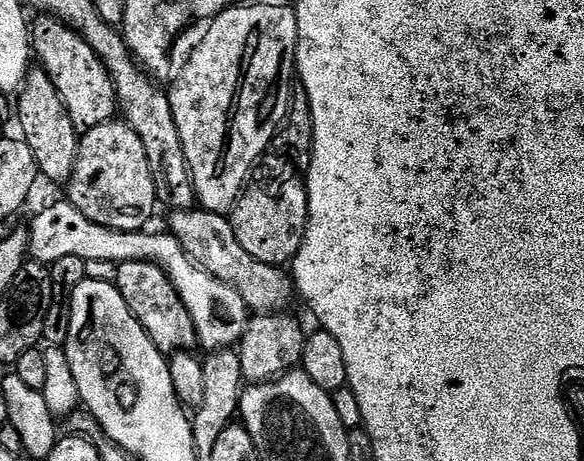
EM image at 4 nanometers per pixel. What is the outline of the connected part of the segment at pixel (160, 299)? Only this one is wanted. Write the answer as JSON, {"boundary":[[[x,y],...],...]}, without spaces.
{"boundary":[[[128,259],[120,263],[118,268],[119,273],[113,277],[113,283],[160,352],[174,354],[194,349],[195,324],[180,300],[181,292],[174,287],[167,273],[159,265],[142,260]]]}

